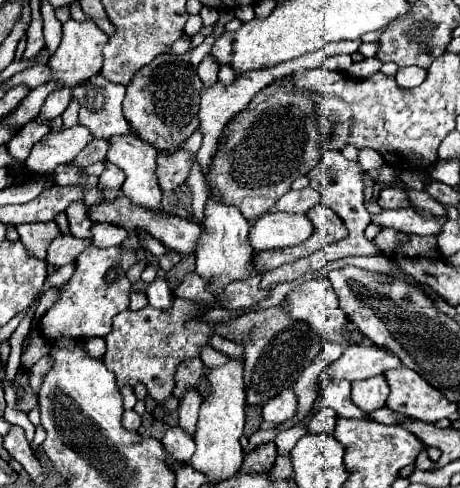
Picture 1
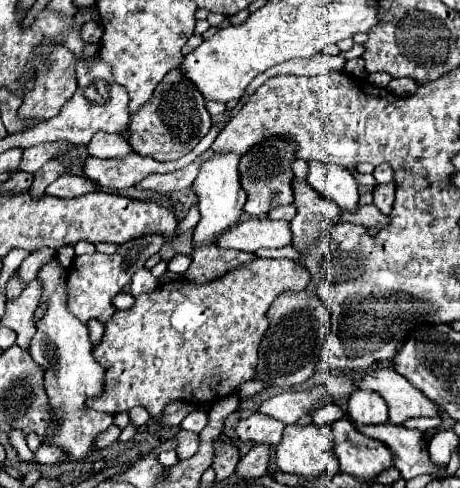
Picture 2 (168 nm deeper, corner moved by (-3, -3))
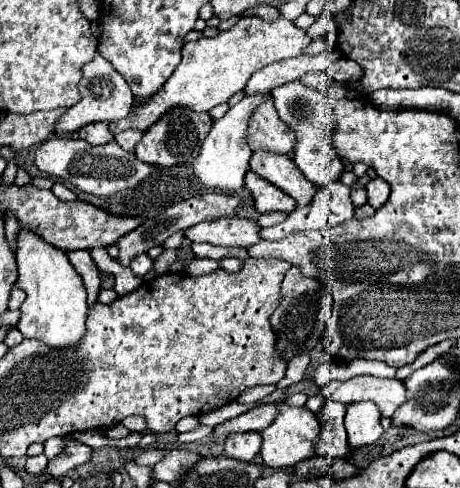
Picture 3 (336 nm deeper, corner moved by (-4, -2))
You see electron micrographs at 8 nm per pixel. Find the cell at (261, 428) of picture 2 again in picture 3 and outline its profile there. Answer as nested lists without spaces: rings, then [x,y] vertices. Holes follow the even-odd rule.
[[[242,432],[242,434],[230,434],[224,442],[224,452],[228,458],[246,460],[250,462],[258,450],[260,450],[260,434],[258,432]]]

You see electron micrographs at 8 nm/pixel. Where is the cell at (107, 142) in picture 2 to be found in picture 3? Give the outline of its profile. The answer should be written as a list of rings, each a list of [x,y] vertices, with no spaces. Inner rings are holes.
[[[92,122],[92,124],[88,124],[88,126],[82,126],[80,130],[78,130],[78,136],[82,138],[82,140],[88,140],[92,146],[100,146],[100,144],[106,144],[106,142],[110,142],[114,136],[110,134],[110,130],[108,130],[108,124],[104,124],[104,122]]]

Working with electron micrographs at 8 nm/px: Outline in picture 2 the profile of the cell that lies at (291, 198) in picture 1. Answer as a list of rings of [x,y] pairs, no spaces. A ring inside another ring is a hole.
[[[285,205],[285,207],[275,207],[269,215],[269,219],[285,219],[285,221],[291,221],[295,217],[295,205]]]

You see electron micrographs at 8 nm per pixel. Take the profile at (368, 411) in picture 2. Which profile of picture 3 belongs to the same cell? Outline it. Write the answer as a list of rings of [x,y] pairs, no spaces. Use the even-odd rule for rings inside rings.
[[[372,402],[350,404],[344,418],[344,426],[352,450],[360,450],[368,444],[374,444],[384,432],[384,428],[380,426],[380,410]]]

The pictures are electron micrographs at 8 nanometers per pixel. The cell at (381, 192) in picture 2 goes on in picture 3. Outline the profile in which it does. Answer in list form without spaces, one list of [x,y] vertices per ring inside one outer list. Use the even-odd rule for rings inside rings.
[[[372,178],[366,184],[366,194],[368,194],[368,204],[372,208],[380,208],[390,196],[390,184],[382,178]]]

